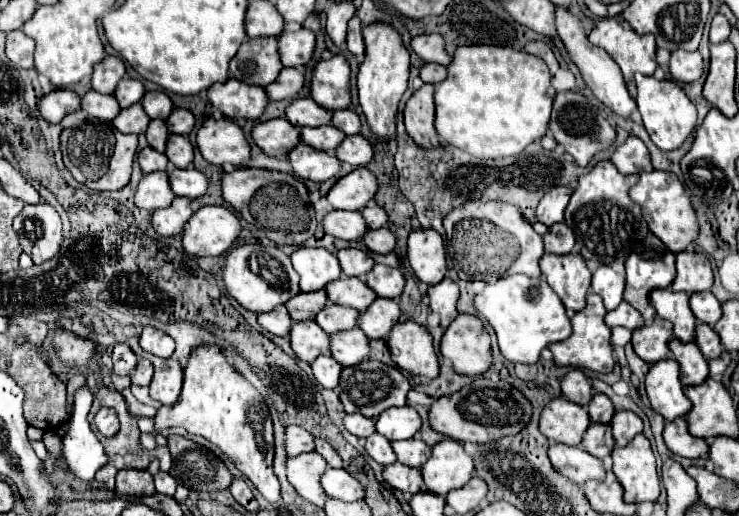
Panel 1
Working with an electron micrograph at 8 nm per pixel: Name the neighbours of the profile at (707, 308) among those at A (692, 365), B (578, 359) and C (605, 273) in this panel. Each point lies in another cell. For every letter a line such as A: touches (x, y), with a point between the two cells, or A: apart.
A: apart
B: apart
C: apart

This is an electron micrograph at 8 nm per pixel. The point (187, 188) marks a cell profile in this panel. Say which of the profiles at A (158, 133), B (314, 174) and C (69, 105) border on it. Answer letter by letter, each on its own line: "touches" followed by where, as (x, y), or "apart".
A: apart
B: apart
C: apart

